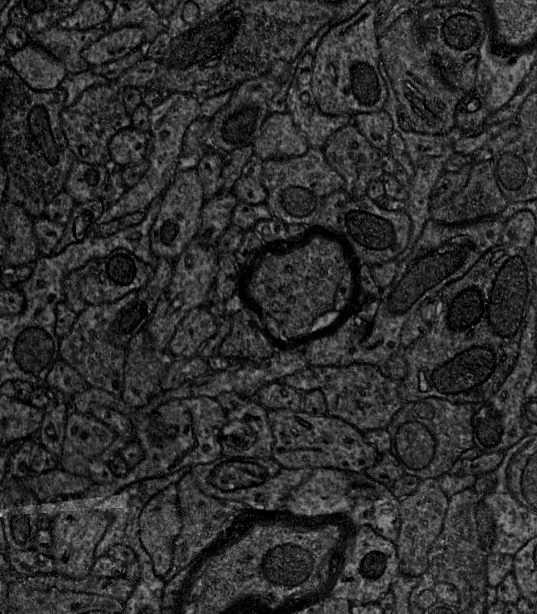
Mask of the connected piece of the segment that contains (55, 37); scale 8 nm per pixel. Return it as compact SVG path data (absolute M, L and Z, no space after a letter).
M51 25L39 33L29 36L29 43L41 46L62 61L67 73L78 74L90 68L81 55L82 50L99 40L107 30L106 26L87 30L67 30L57 25Z

